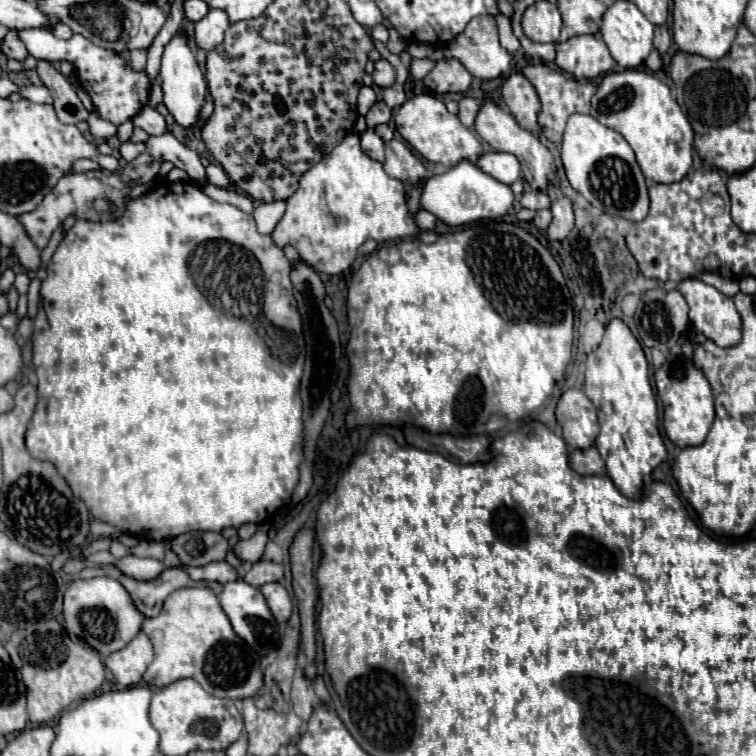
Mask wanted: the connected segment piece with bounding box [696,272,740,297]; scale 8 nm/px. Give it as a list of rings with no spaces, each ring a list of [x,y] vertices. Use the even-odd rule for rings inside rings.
[[[703,272],[696,278],[716,287],[723,294],[726,294],[730,297],[733,297],[740,291],[739,284],[736,280],[723,278],[716,273]]]

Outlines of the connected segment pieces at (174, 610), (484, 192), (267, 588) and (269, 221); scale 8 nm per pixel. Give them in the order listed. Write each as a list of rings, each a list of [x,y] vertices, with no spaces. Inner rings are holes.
[[[178,588],[156,618],[146,618],[142,630],[154,646],[154,660],[150,662],[144,680],[150,686],[162,688],[182,678],[194,678],[206,692],[218,698],[248,698],[262,686],[258,660],[252,662],[252,652],[246,642],[238,638],[222,612],[218,596],[212,588]]]
[[[460,162],[440,176],[432,176],[424,184],[422,208],[432,212],[446,226],[464,226],[476,220],[498,220],[512,208],[514,196],[510,186],[484,174],[472,162]]]
[[[278,582],[264,584],[264,586],[260,586],[260,592],[266,596],[268,606],[270,606],[274,618],[278,620],[278,624],[284,624],[292,614],[292,600],[290,600],[288,592],[284,590],[284,586]]]
[[[274,200],[274,202],[266,202],[266,204],[258,204],[256,210],[254,210],[258,232],[270,234],[274,230],[274,226],[278,224],[278,220],[282,218],[284,210],[286,210],[286,202],[284,200]]]

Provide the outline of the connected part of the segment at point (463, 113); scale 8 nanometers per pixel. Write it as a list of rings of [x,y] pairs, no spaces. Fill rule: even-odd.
[[[462,98],[458,104],[460,104],[460,112],[458,112],[460,122],[462,122],[466,128],[474,128],[476,116],[478,116],[478,112],[480,112],[480,102],[474,100],[474,98]]]

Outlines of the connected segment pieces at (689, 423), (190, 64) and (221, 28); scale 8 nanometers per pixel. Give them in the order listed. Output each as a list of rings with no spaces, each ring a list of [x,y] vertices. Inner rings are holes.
[[[666,356],[666,362],[654,374],[658,396],[664,406],[664,430],[666,436],[680,448],[698,446],[706,440],[706,434],[714,422],[714,394],[704,372],[694,366],[686,356]]]
[[[176,34],[168,46],[164,48],[164,56],[162,56],[162,68],[160,68],[160,76],[162,76],[162,92],[164,92],[164,106],[168,108],[168,112],[174,116],[176,124],[180,124],[182,128],[194,128],[194,126],[202,126],[200,124],[200,110],[204,106],[204,96],[208,92],[206,80],[196,64],[196,58],[192,54],[192,50],[186,44],[186,36],[184,34]]]
[[[210,10],[200,22],[194,24],[194,40],[202,50],[212,50],[224,40],[224,32],[230,26],[226,12]]]

